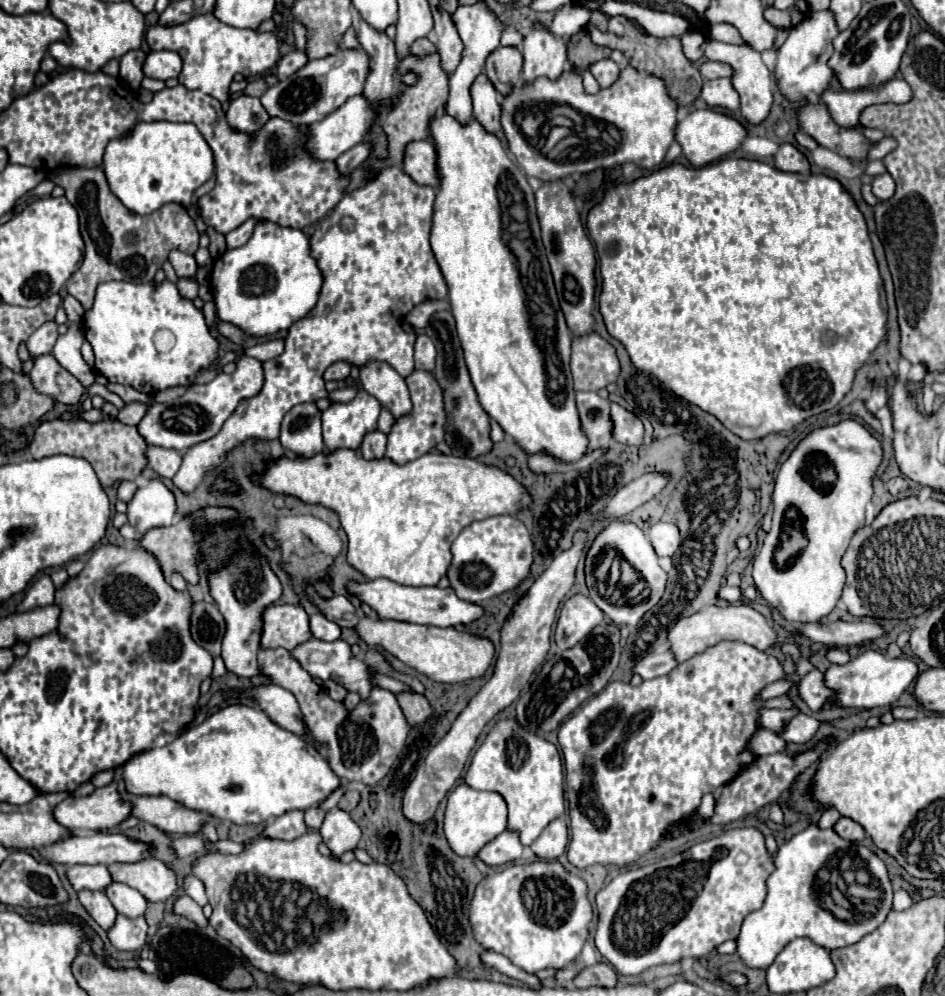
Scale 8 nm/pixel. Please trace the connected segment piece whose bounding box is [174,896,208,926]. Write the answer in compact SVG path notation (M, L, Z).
M182 896L182 898L178 898L176 904L174 904L174 910L176 910L176 914L186 916L188 920L196 922L198 926L206 926L206 924L208 924L206 916L202 914L202 908L200 908L190 896Z

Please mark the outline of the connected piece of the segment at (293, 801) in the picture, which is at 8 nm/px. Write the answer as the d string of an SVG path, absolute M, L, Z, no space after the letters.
M228 704L168 746L132 756L122 778L128 794L168 796L234 824L262 824L296 808L308 810L340 784L326 758L308 742L274 724L264 710L246 704Z

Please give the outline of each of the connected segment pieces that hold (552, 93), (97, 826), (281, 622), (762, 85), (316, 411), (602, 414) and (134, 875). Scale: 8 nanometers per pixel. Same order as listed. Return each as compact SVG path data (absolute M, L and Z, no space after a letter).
M626 64L618 80L602 88L596 94L588 94L582 88L582 74L574 66L566 66L560 78L536 78L524 82L508 96L502 96L502 132L508 150L514 154L520 168L530 178L542 182L572 176L576 172L592 172L596 168L612 168L624 162L636 162L642 168L656 168L666 158L670 144L674 142L674 130L678 124L678 102L666 92L666 82L658 76L640 72L638 68Z
M110 782L108 786L96 788L88 796L68 796L56 806L54 818L70 830L102 832L118 828L132 816L132 810L132 802L124 800L118 786Z
M272 604L262 614L262 636L260 648L288 648L294 650L298 644L310 640L308 614L302 606Z
M710 42L706 48L706 58L724 62L732 68L732 86L740 94L740 112L750 124L760 124L772 106L772 74L760 58L760 52L754 50L748 42L730 44L730 42Z
M316 402L298 404L284 416L280 442L284 448L300 456L312 456L324 450L322 410Z
M578 392L576 406L580 412L584 434L590 440L588 452L602 448L608 450L612 442L612 422L610 422L610 402L600 398L596 392Z
M142 860L140 864L108 866L114 882L122 882L144 894L148 902L166 902L180 888L180 878L162 860Z

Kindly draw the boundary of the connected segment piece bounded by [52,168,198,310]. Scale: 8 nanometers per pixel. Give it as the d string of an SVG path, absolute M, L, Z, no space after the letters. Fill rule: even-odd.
M68 168L52 176L52 180L66 190L66 200L76 208L80 218L80 234L86 244L80 268L66 282L68 294L72 294L84 310L92 306L90 296L100 282L124 280L144 284L154 280L154 274L166 262L172 250L194 254L198 250L198 230L186 208L180 204L166 204L152 214L140 216L124 204L112 192L104 180L100 168ZM102 226L108 234L102 234Z

